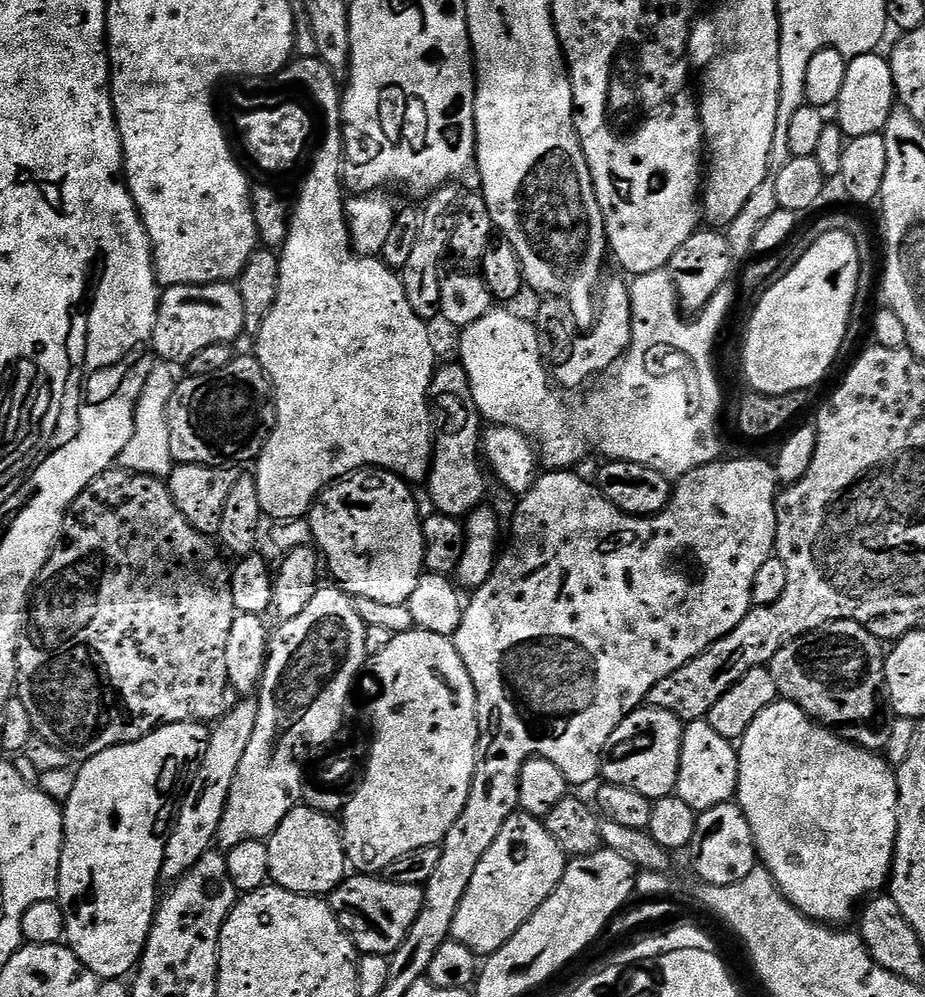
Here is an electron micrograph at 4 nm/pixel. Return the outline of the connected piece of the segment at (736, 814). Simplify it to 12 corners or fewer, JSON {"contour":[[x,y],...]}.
{"contour":[[739,803],[696,817],[694,868],[704,884],[734,886],[758,866]]}

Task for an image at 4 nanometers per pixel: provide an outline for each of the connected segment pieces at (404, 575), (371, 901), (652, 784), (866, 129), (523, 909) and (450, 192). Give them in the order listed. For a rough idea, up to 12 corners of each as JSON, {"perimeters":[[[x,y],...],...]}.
{"perimeters":[[[409,481],[328,485],[311,539],[336,572],[406,598],[425,575]],[[352,874],[330,893],[357,953],[391,957],[424,889]],[[635,708],[610,734],[600,776],[673,795],[684,724],[670,710]],[[879,51],[848,60],[835,123],[845,137],[883,133],[897,107]],[[543,819],[498,830],[454,914],[477,957],[502,947],[566,867]],[[462,192],[427,197],[399,273],[414,314],[440,314],[440,263],[449,255]]]}

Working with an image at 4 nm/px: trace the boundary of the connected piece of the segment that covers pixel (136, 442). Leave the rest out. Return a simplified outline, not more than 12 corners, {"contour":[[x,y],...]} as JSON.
{"contour":[[171,363],[148,369],[119,463],[167,477],[174,467]]}

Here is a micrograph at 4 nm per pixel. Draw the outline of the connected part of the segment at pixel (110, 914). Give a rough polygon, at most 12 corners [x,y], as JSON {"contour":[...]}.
{"contour":[[209,725],[79,765],[56,895],[101,981],[139,965]]}

